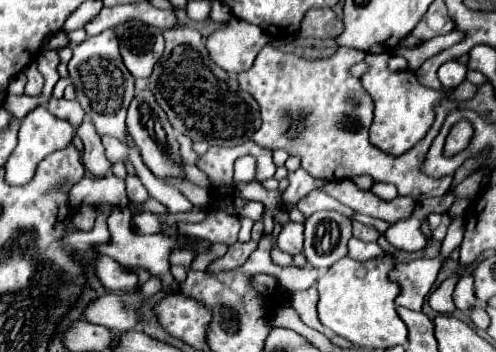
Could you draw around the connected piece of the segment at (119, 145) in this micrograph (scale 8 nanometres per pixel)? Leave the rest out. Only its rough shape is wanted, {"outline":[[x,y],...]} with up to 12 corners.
{"outline":[[130,133],[124,139],[104,135],[102,145],[108,159],[128,163],[132,145]]}

